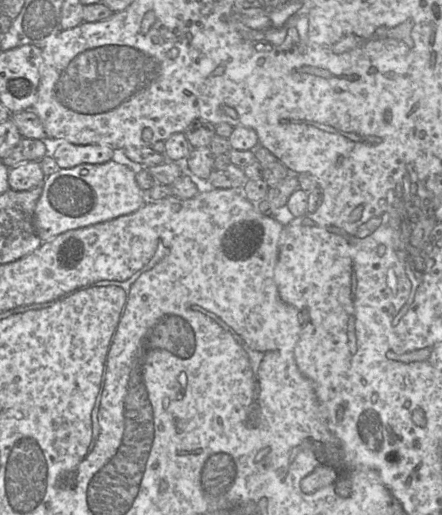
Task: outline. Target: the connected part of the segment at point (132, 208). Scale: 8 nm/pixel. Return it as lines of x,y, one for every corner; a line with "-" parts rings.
110,160
101,164
79,164
49,175
34,212
34,226
42,242
73,229
106,222
133,214
146,204
146,194
139,188
132,166

